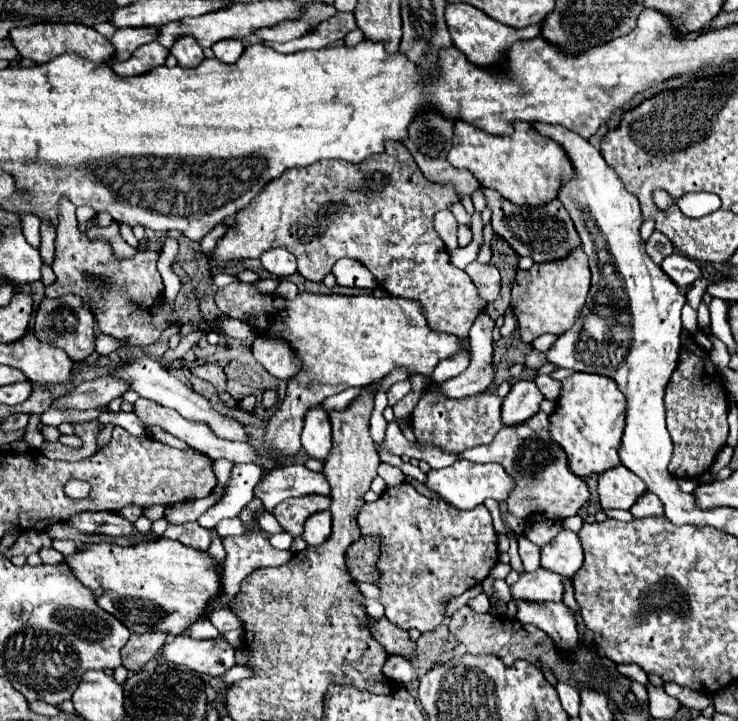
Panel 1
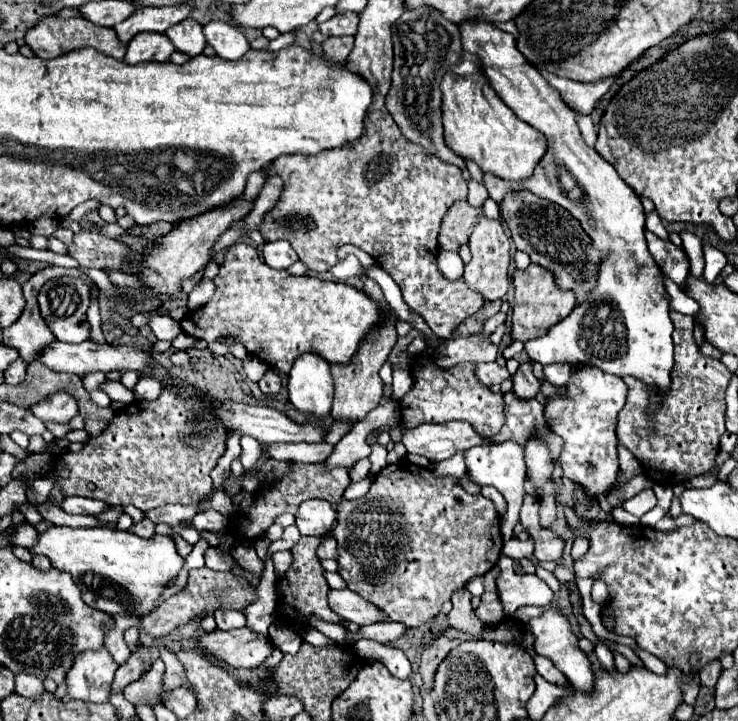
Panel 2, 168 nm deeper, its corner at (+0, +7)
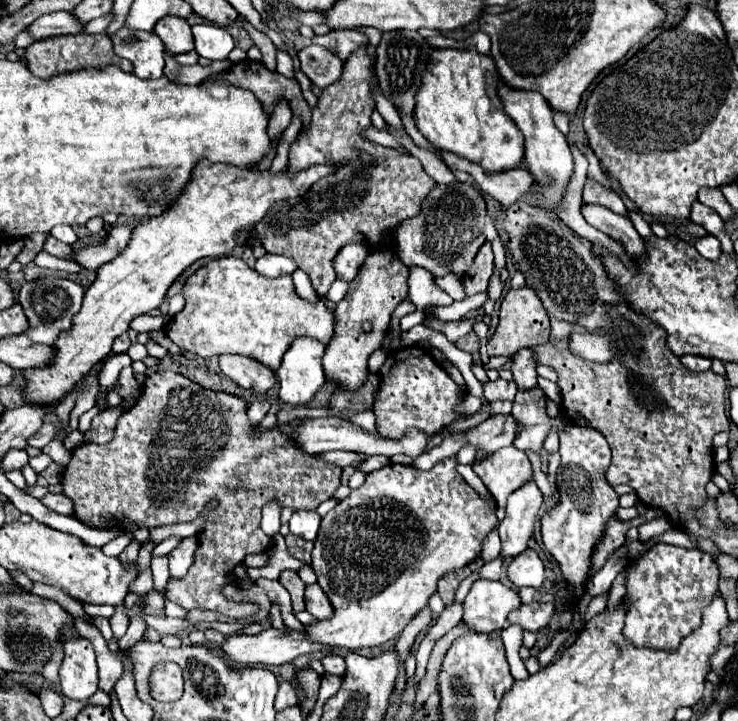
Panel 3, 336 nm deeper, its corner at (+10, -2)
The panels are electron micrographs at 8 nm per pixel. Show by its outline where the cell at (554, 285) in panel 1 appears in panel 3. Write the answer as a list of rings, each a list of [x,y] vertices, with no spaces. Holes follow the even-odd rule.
[[[528,285],[520,287],[520,289],[510,289],[504,299],[502,299],[502,307],[500,307],[500,323],[494,331],[494,335],[490,337],[486,351],[488,355],[514,355],[518,353],[522,347],[532,347],[532,345],[540,345],[546,343],[550,337],[550,319],[546,315],[546,309],[542,307],[542,301],[538,301],[538,295],[534,289],[530,289]]]

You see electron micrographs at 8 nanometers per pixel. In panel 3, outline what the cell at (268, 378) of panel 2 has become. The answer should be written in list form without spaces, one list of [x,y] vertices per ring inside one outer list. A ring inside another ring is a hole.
[[[222,355],[220,369],[226,377],[236,381],[240,387],[250,389],[254,393],[266,393],[276,385],[276,375],[270,369],[266,369],[262,363],[248,357]]]

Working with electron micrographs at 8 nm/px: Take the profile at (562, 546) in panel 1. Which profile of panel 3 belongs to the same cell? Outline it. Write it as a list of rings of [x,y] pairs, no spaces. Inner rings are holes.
[[[526,549],[508,567],[508,579],[516,587],[536,587],[540,589],[544,583],[544,565],[536,551]]]

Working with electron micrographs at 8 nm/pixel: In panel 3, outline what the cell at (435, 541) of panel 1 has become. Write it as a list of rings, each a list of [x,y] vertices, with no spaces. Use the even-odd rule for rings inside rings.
[[[444,459],[430,471],[420,471],[410,465],[386,465],[366,475],[366,483],[360,489],[354,489],[350,497],[340,501],[340,505],[328,511],[328,515],[322,519],[312,551],[310,567],[318,575],[318,583],[334,607],[334,617],[308,625],[306,635],[292,629],[282,633],[274,627],[264,629],[260,635],[230,635],[230,639],[220,645],[228,659],[236,667],[270,667],[290,663],[300,655],[310,655],[318,651],[320,643],[360,649],[384,645],[386,641],[396,639],[404,627],[428,605],[430,597],[436,593],[438,579],[478,559],[484,537],[498,525],[494,509],[490,509],[490,505],[462,481],[454,467],[454,459]]]

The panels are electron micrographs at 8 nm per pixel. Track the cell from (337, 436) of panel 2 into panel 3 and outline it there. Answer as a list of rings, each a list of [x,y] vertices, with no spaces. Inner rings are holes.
[[[374,407],[366,409],[366,411],[360,411],[360,413],[354,413],[350,415],[350,421],[354,425],[364,427],[366,431],[374,431],[376,429],[376,415],[374,415]]]

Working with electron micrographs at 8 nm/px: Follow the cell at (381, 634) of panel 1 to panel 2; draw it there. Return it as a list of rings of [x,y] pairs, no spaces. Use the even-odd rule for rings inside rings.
[[[330,590],[328,592],[328,606],[330,610],[336,610],[340,618],[352,620],[358,626],[380,622],[380,610],[376,606],[368,606],[368,602],[362,602],[358,594],[352,594],[350,590]]]

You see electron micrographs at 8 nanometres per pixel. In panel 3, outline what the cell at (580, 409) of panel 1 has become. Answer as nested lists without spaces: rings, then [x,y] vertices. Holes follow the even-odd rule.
[[[576,425],[566,427],[560,435],[560,457],[562,457],[562,465],[558,467],[558,479],[556,479],[556,487],[560,491],[560,501],[554,509],[550,509],[544,517],[542,517],[542,543],[546,545],[546,549],[554,555],[554,559],[560,563],[560,569],[570,585],[570,591],[574,593],[574,589],[578,585],[584,585],[588,579],[588,569],[590,569],[590,555],[594,545],[598,543],[598,539],[604,533],[604,525],[608,521],[610,515],[616,513],[618,509],[618,493],[610,487],[610,483],[606,481],[606,467],[610,465],[610,447],[604,439],[602,433],[596,431],[582,431]]]

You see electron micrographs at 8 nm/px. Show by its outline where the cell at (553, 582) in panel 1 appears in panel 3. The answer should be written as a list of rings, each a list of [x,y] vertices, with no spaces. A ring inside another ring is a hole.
[[[478,579],[464,599],[462,621],[478,633],[490,633],[504,629],[508,623],[508,613],[520,605],[520,595],[514,589],[502,585],[500,581]]]

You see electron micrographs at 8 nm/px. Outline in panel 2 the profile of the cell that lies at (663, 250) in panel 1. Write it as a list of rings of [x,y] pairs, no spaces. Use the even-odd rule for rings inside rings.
[[[656,212],[646,214],[646,228],[650,232],[656,232],[660,238],[668,238],[668,232],[666,232],[666,228],[664,228],[664,224],[662,224],[662,220],[660,220],[660,216]]]

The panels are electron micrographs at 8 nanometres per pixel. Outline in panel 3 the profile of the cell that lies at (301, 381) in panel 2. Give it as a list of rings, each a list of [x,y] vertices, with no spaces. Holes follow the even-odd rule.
[[[298,337],[284,355],[276,377],[280,381],[280,401],[290,407],[306,405],[324,385],[322,355],[324,345],[316,339]]]

